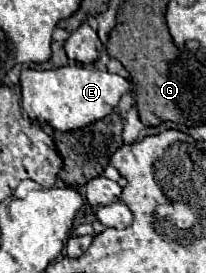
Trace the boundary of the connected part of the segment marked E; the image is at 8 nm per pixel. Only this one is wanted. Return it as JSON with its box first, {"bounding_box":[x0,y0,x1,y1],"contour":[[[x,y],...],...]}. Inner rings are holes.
{"bounding_box":[20,67,130,131],"contour":[[[58,67],[50,71],[24,69],[20,75],[21,106],[32,121],[48,123],[56,131],[74,131],[86,127],[98,119],[104,119],[114,111],[120,97],[130,91],[130,83],[108,71],[86,67]]]}

